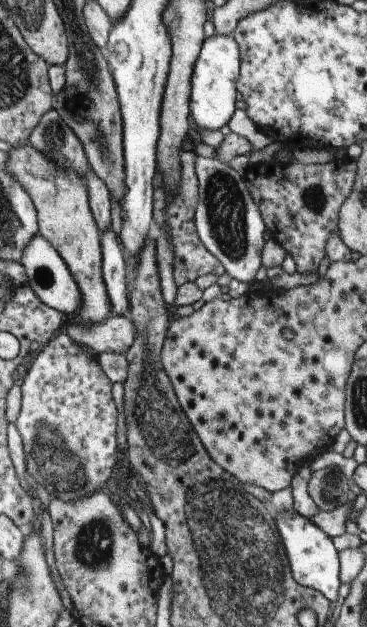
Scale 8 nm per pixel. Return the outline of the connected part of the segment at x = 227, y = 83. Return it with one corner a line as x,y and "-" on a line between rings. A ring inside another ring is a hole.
215,34
204,40
192,73
190,93
189,120
198,126
198,130
218,130
226,126
236,112
240,66
240,50
232,36

